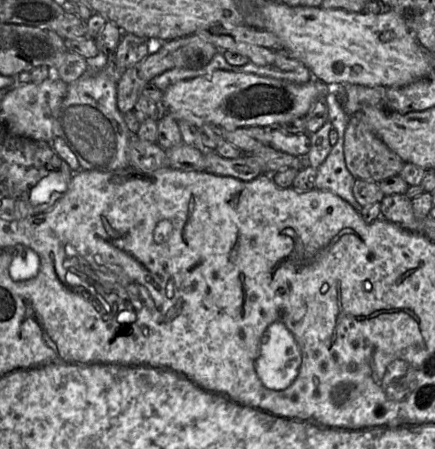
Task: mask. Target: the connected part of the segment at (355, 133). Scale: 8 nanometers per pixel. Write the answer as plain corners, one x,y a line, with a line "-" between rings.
361,112
349,117
344,157
347,169
356,179
375,183
398,175
405,164
369,127

